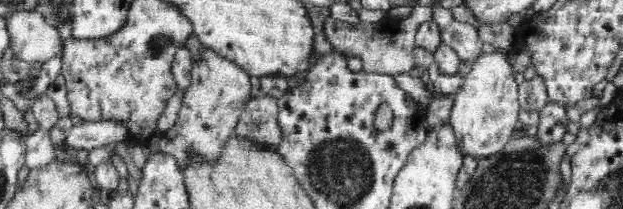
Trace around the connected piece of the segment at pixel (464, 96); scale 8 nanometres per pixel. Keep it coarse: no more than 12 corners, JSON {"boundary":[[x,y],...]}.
{"boundary":[[504,52],[484,53],[447,121],[459,154],[482,161],[522,113]]}

